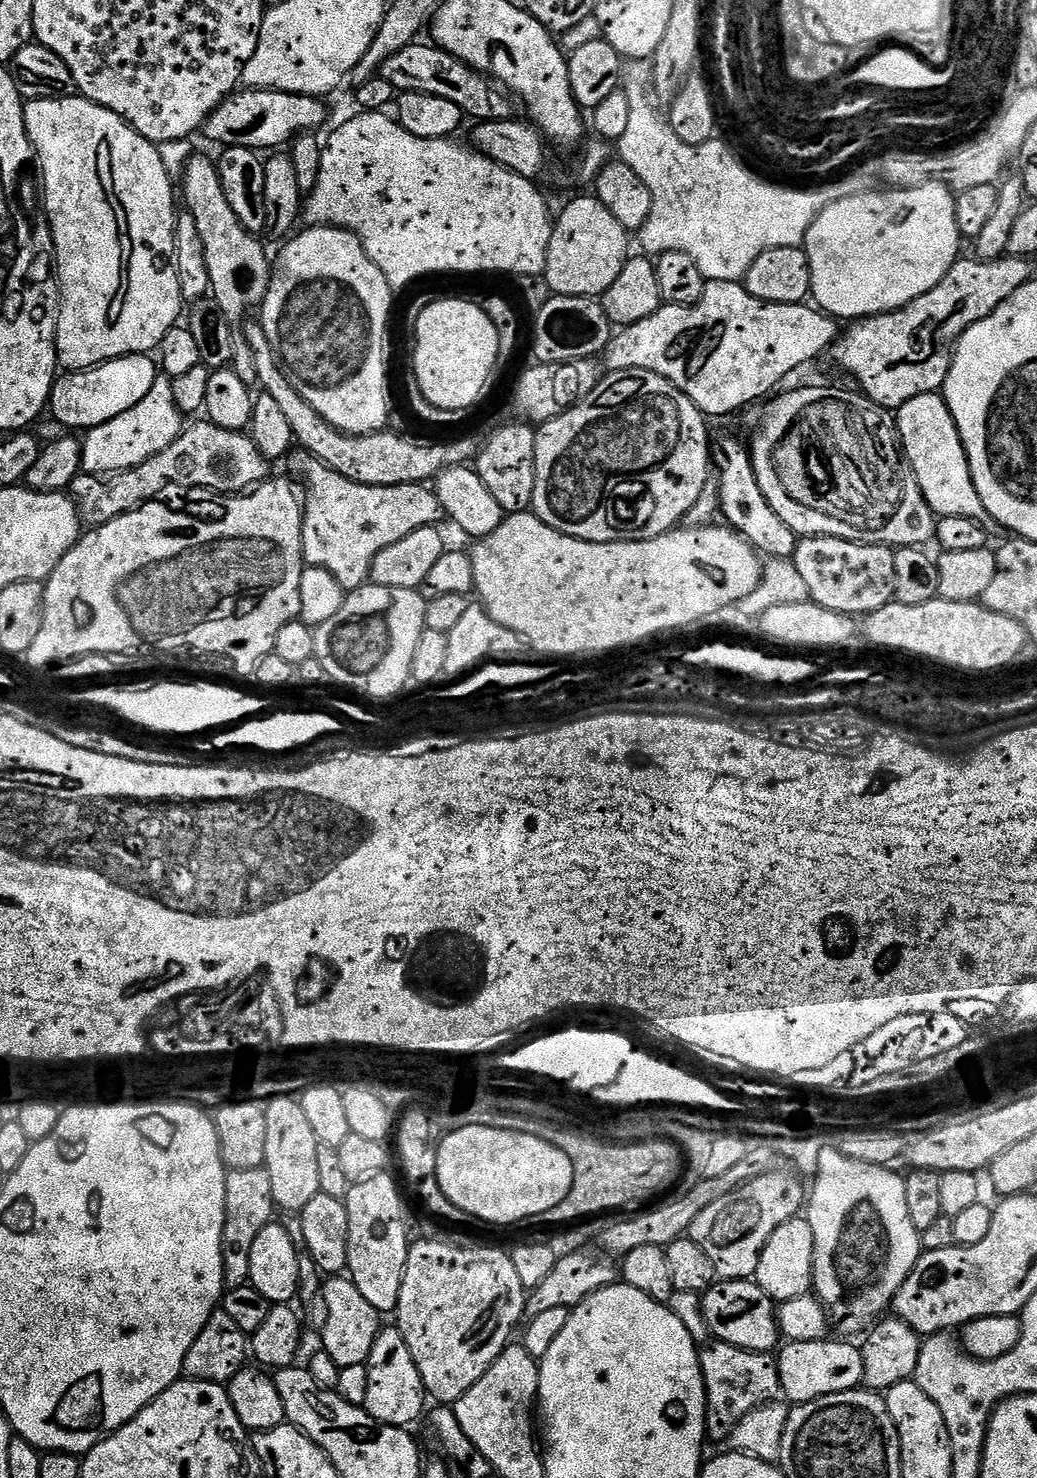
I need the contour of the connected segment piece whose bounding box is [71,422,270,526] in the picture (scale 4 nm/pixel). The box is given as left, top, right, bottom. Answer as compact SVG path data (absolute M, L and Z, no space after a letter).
M211 422L203 423L189 423L179 438L166 446L166 450L142 462L137 468L130 468L127 472L110 472L105 476L77 476L71 491L78 501L81 521L88 526L110 522L133 508L141 508L163 497L160 495L167 490L168 484L177 484L180 488L213 488L216 492L244 494L269 479L270 460L259 452L247 431L235 432Z

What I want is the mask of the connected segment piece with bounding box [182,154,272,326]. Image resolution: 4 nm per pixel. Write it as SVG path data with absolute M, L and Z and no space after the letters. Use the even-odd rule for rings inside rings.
M200 154L191 156L184 171L182 187L184 187L184 196L182 192L183 203L184 200L188 203L185 204L186 210L194 216L199 237L202 238L202 245L206 254L206 267L210 270L211 299L216 300L218 306L222 308L222 313L233 326L243 325L249 319L248 312L255 313L266 298L266 290L270 286L270 278L272 277L270 256L264 253L263 246L256 241L259 239L253 233L245 230L242 222L238 222L238 214L234 214L234 210L226 198L226 190L222 190L220 165L213 157L211 160L210 157L200 156Z

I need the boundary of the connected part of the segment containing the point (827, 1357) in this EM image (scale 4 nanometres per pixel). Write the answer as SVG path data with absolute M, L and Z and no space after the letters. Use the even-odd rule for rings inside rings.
M832 1339L788 1342L779 1349L776 1365L780 1375L780 1391L789 1405L814 1402L826 1394L842 1394L861 1387L864 1379L863 1351L847 1339Z

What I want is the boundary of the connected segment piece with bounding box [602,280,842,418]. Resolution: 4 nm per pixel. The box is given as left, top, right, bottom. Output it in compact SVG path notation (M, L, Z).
M710 280L697 304L674 306L664 304L650 318L620 328L602 353L602 364L608 372L650 370L669 380L698 406L705 417L728 416L763 396L771 397L776 387L803 364L827 353L841 335L842 328L833 317L815 307L803 304L771 304L748 293L743 283L734 280Z

